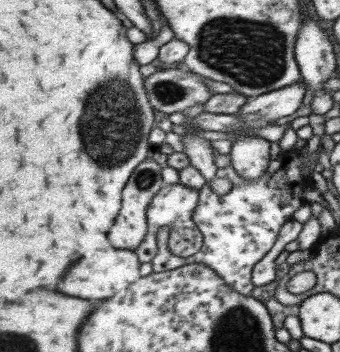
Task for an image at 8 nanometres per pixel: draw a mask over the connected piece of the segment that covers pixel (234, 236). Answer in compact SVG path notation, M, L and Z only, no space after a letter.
M306 146L281 152L269 160L266 172L259 179L246 181L241 179L229 165L216 168L214 177L227 179L231 183L229 193L215 195L208 188L207 181L199 189L198 203L194 207L191 219L202 233L202 244L197 253L189 257L177 257L166 246L168 227L161 227L156 234L156 252L148 261L151 271L159 273L187 264L203 264L212 269L233 291L249 296L254 285L250 282L252 267L264 257L275 243L279 228L292 219L293 212L305 203L302 192L310 186L309 175L318 169L317 152L309 156L309 168L301 172L300 161L306 153Z

